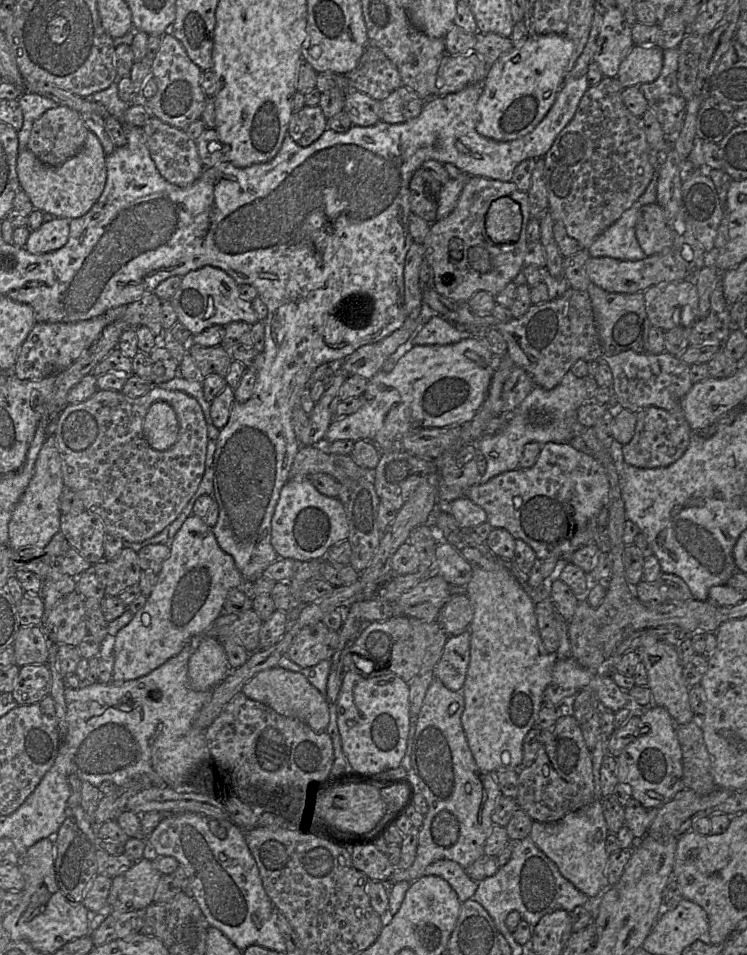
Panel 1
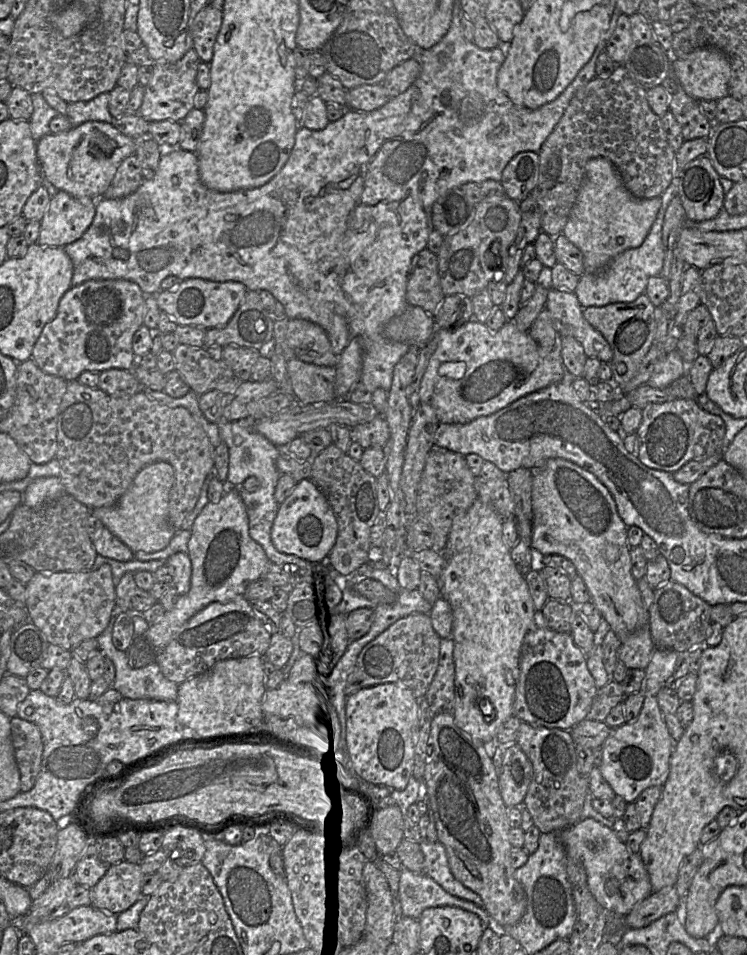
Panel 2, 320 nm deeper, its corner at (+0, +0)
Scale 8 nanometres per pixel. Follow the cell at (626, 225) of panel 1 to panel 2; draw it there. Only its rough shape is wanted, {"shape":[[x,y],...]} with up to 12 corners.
{"shape":[[681,177],[661,195],[657,217],[640,247],[580,276],[583,308],[633,302],[650,277],[661,276],[662,228],[679,196]]}

